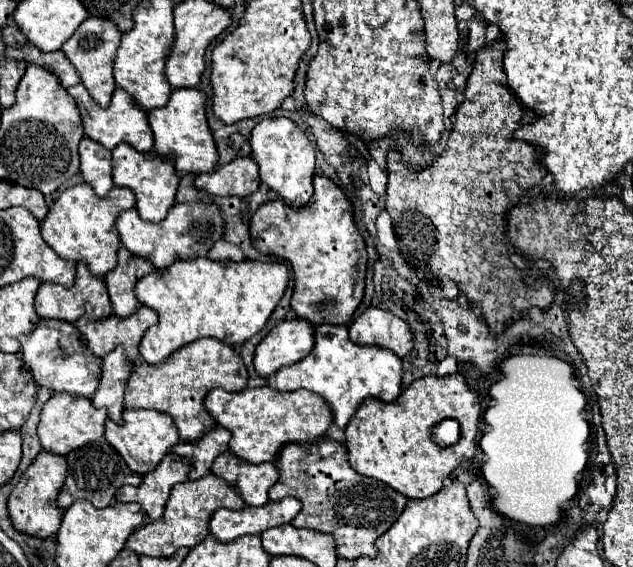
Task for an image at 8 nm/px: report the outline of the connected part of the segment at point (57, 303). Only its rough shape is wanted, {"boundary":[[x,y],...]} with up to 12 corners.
{"boundary":[[78,264],[76,284],[44,282],[36,294],[40,318],[76,322],[112,314],[102,278]]}

